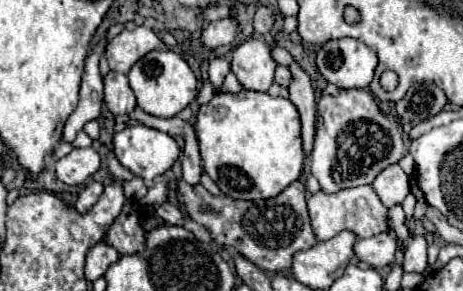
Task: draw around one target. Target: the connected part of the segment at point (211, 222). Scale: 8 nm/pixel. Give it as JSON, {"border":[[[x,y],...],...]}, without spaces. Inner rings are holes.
{"border":[[[299,180],[287,186],[279,196],[259,202],[233,200],[229,196],[211,196],[201,184],[189,186],[187,182],[179,182],[179,192],[181,202],[185,204],[185,212],[191,220],[205,226],[217,244],[225,248],[231,246],[233,250],[237,248],[239,254],[243,254],[265,272],[289,270],[295,252],[313,248],[317,244],[307,214],[307,190]]]}

